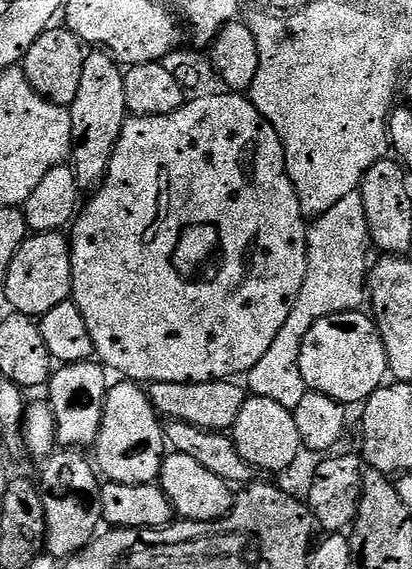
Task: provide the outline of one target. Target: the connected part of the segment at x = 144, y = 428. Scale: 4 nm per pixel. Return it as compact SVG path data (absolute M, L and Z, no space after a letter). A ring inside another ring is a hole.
M125 379L106 390L106 402L98 440L92 446L96 469L106 481L125 485L148 485L159 480L168 453L164 421L154 410L149 392L141 384ZM98 460L98 461L97 461Z

